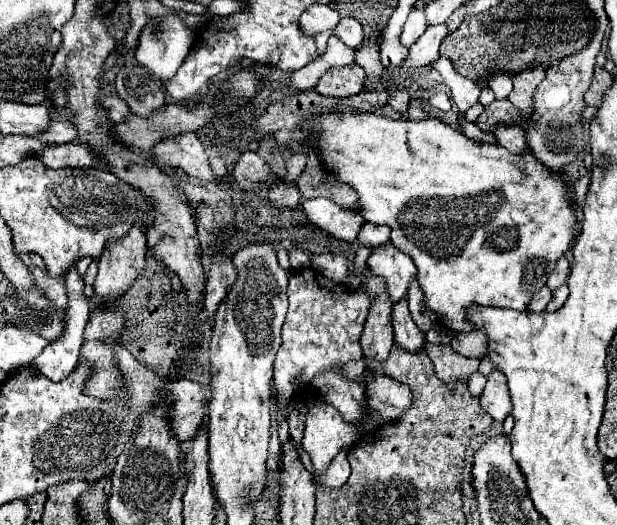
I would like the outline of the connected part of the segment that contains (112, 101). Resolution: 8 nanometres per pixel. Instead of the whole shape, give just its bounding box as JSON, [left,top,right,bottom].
[101,96,129,122]

